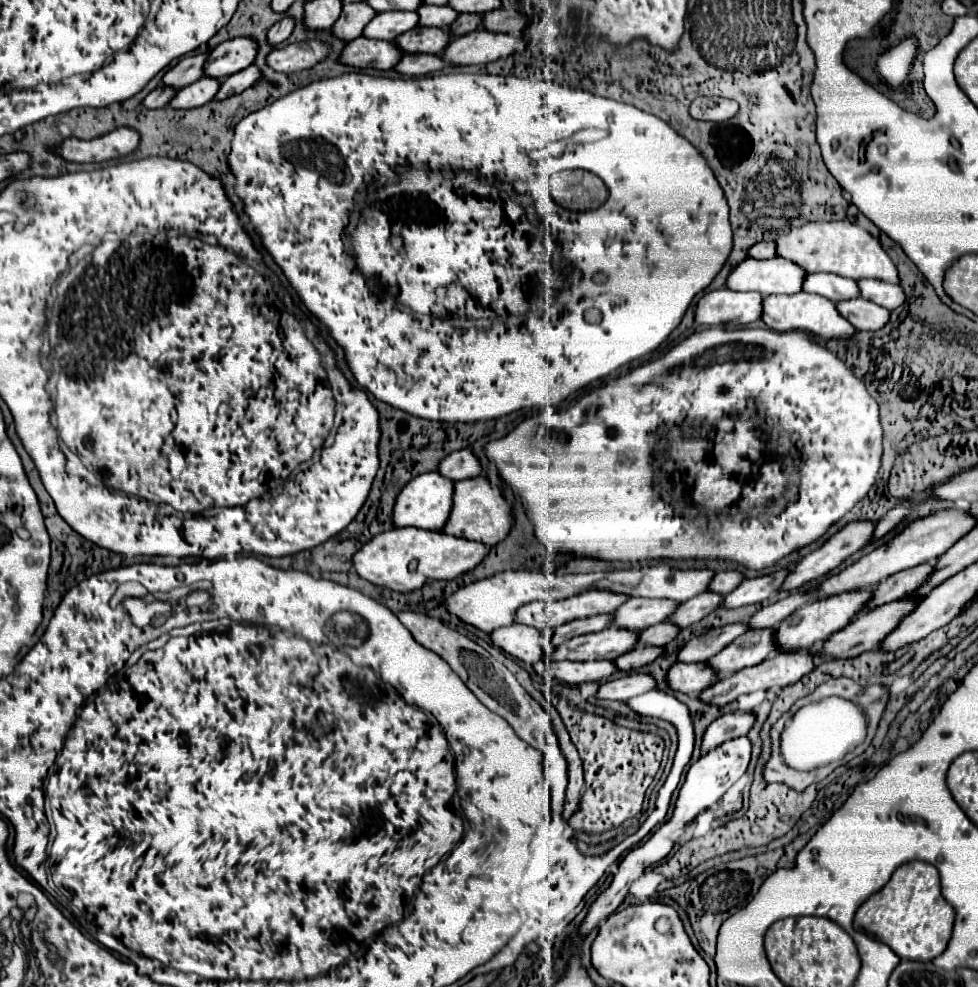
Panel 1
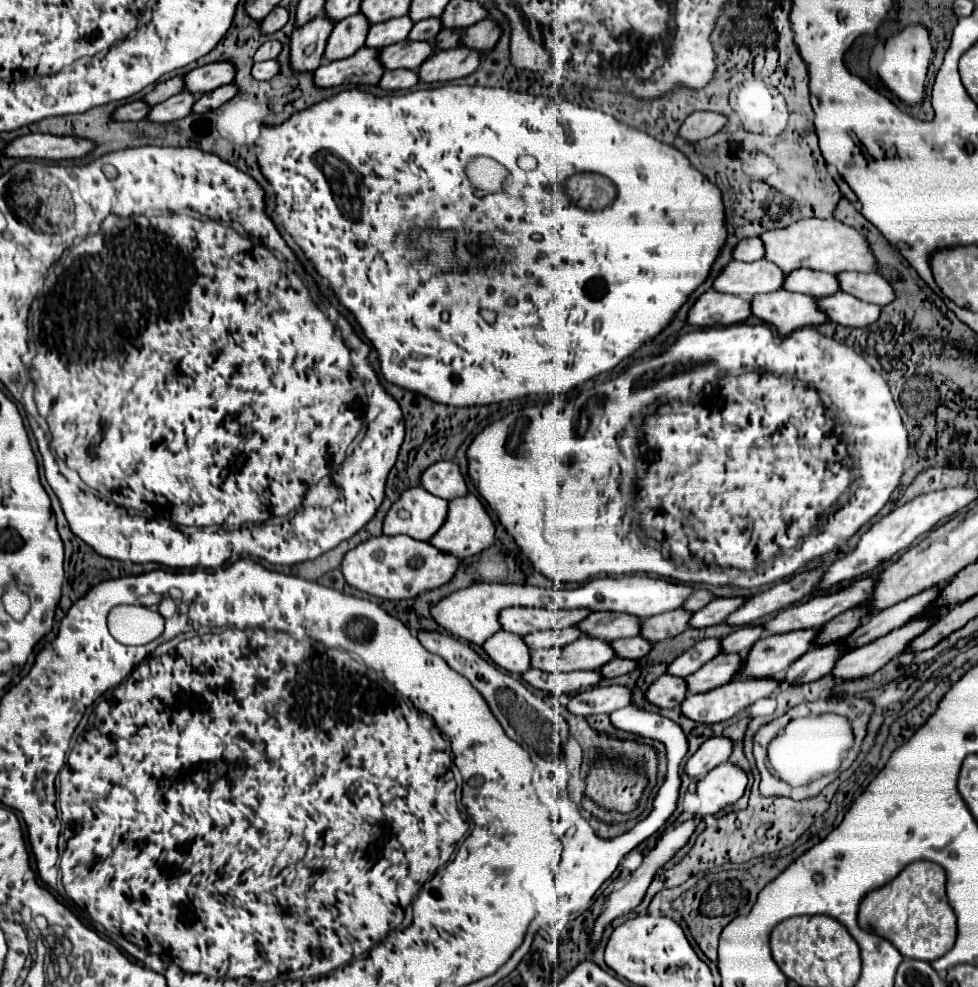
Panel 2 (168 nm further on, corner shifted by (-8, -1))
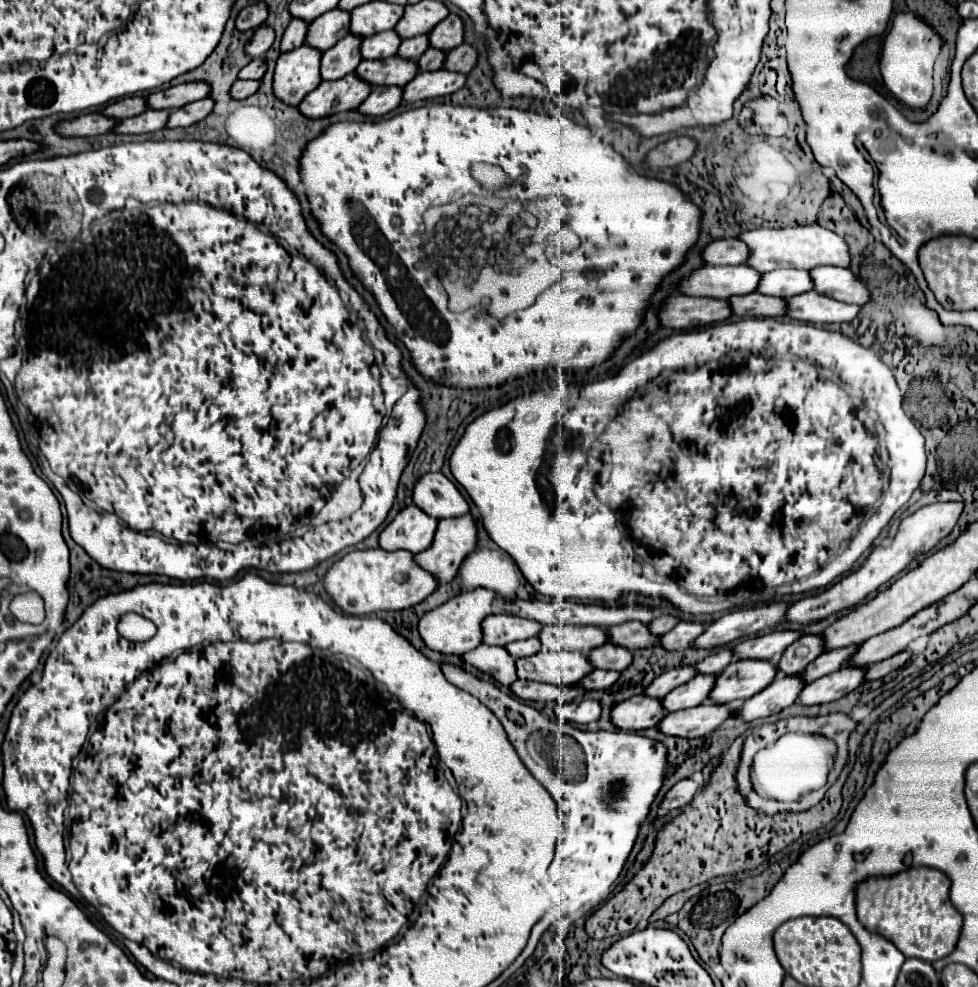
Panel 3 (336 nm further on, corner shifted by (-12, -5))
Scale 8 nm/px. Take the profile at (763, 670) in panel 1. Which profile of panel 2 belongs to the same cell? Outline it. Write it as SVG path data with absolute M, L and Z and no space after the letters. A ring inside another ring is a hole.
M734 678L732 682L728 682L728 684L720 686L720 688L714 688L712 692L690 694L682 702L682 714L692 718L692 720L696 720L696 722L704 722L704 724L714 724L714 722L730 720L734 714L738 714L746 706L754 704L756 700L770 696L780 686L782 686L780 678Z

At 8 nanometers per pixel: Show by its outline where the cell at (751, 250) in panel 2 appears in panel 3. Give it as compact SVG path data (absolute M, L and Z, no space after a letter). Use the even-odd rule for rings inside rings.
M736 238L714 240L704 248L702 258L706 264L714 264L714 266L738 266L746 262L748 246Z

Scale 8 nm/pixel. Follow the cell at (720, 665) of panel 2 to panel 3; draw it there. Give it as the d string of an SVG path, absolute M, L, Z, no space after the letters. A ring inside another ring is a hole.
M694 676L692 680L688 680L688 684L674 688L668 696L662 698L664 710L678 712L678 710L700 706L702 702L706 702L706 696L710 694L714 680L716 680L714 676Z

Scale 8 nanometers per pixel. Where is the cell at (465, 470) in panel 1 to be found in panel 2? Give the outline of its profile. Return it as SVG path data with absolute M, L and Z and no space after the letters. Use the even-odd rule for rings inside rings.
M446 460L446 462L436 462L432 464L424 476L422 476L422 482L420 482L428 492L440 496L440 498L446 498L446 500L452 500L452 498L458 498L458 496L464 496L468 492L468 486L466 486L466 478L464 474L460 472L460 466L452 460Z

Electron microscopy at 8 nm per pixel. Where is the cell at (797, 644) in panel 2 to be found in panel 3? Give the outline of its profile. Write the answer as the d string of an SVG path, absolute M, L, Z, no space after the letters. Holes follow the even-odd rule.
M736 660L716 676L708 698L712 704L748 700L764 690L776 678L776 672L776 666L768 660Z

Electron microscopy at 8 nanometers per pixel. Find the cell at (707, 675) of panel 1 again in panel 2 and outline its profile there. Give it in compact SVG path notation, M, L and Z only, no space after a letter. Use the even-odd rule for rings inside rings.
M660 676L660 680L656 680L656 684L652 684L646 692L646 700L656 704L658 708L678 708L684 698L688 696L688 684L684 678L680 676Z

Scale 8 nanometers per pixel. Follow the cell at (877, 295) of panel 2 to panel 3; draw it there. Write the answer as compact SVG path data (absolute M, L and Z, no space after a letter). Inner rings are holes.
M820 266L810 270L814 290L846 304L866 304L870 300L868 288L848 270L838 266Z

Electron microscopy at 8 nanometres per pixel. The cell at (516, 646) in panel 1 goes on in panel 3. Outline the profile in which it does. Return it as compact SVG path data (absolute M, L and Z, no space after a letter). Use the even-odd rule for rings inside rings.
M476 646L472 652L466 652L460 656L464 664L492 676L494 682L508 688L516 680L516 668L514 658L502 648L502 646Z

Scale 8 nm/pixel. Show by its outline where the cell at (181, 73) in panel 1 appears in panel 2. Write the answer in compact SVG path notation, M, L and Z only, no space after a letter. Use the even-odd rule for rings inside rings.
M174 76L170 80L158 84L152 92L148 92L144 96L144 102L148 102L150 106L154 106L154 104L160 104L160 102L168 100L174 94L180 94L182 90L184 90L184 76Z

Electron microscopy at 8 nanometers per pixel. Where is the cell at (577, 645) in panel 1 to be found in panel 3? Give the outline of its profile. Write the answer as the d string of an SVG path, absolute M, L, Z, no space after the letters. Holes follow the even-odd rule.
M540 650L532 656L516 660L516 676L520 680L548 682L556 686L578 684L592 666L586 660L584 652L550 652Z

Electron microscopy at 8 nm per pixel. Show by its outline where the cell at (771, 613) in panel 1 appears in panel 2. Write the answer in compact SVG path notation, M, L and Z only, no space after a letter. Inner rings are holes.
M744 626L728 636L722 638L722 652L748 652L748 648L752 648L752 644L756 640L760 640L764 636L764 626Z

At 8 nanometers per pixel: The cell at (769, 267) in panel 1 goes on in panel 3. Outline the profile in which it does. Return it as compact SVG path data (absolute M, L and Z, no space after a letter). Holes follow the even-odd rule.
M702 266L678 284L678 292L728 300L730 296L754 292L758 280L760 272L748 266Z

